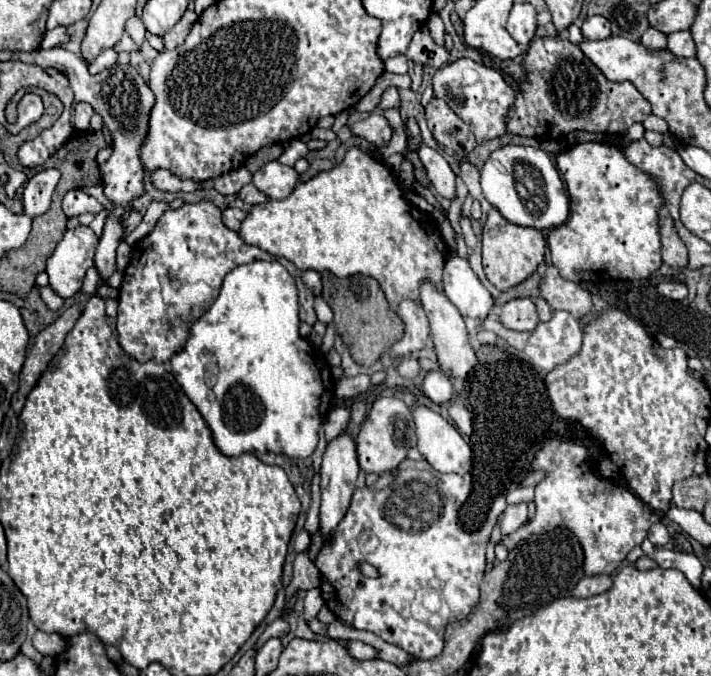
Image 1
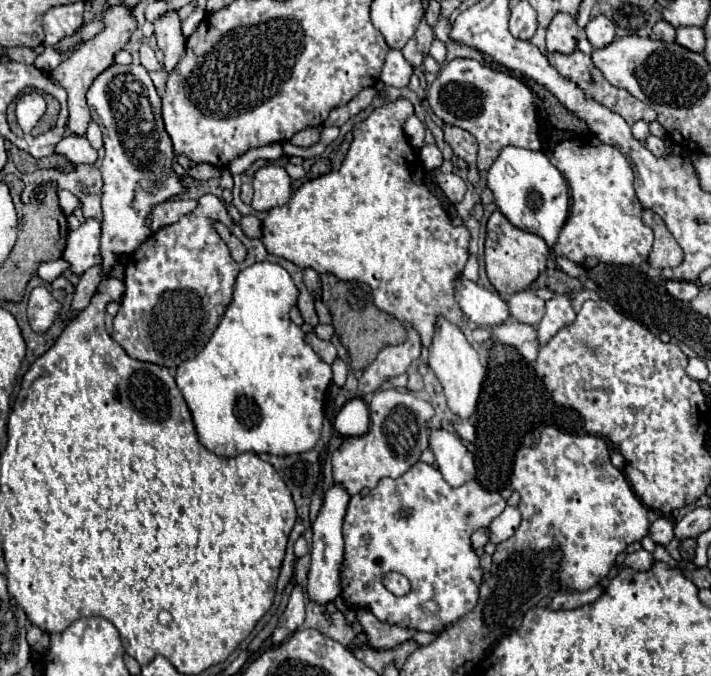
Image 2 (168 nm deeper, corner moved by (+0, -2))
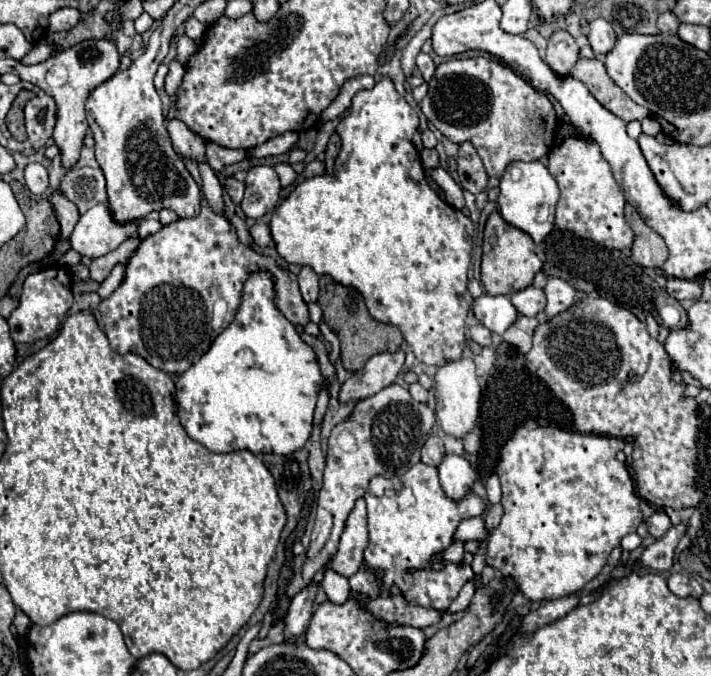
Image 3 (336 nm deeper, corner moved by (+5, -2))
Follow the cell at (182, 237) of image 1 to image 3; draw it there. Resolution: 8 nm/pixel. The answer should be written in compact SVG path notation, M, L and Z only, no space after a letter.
M202 206L194 218L180 218L160 232L144 238L126 264L126 276L114 294L100 302L104 332L110 346L118 354L138 354L154 368L180 374L190 368L210 348L216 338L212 326L212 306L218 298L226 300L228 314L222 324L226 328L238 306L246 276L252 270L266 268L274 276L276 306L292 324L308 324L308 308L302 300L298 278L274 258L242 244L232 224L216 214L210 206Z

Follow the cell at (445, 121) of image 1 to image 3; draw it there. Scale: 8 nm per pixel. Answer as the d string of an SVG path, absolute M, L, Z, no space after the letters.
M470 142L460 144L456 160L458 160L458 176L460 176L462 188L472 194L482 192L486 188L488 176L484 172L480 156L476 154L476 148Z

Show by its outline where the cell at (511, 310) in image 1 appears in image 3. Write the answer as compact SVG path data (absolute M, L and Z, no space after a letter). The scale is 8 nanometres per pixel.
M528 286L528 288L520 290L520 292L514 292L510 296L510 300L512 300L514 308L518 310L518 314L528 316L528 318L538 316L538 312L542 312L544 306L546 306L544 292L538 290L538 288L534 288L534 286Z

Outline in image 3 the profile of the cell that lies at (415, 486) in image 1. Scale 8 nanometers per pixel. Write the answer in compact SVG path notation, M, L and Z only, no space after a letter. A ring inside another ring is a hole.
M422 462L412 466L402 476L376 476L370 480L368 488L384 488L380 496L370 490L364 496L368 504L370 538L370 544L364 550L364 564L372 572L382 574L380 596L390 596L390 588L392 584L396 584L408 604L444 612L456 600L462 586L474 580L474 572L464 562L444 564L436 570L432 568L432 558L452 544L454 532L462 520L482 516L486 512L486 500L474 492L466 494L460 500L448 498L438 484L436 466ZM402 496L410 496L410 500L404 502Z

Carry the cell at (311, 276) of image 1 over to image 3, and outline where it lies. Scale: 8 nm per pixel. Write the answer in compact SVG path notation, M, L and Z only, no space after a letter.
M302 266L300 274L298 274L298 284L300 284L302 298L306 302L316 302L316 298L318 298L318 274L310 266Z

